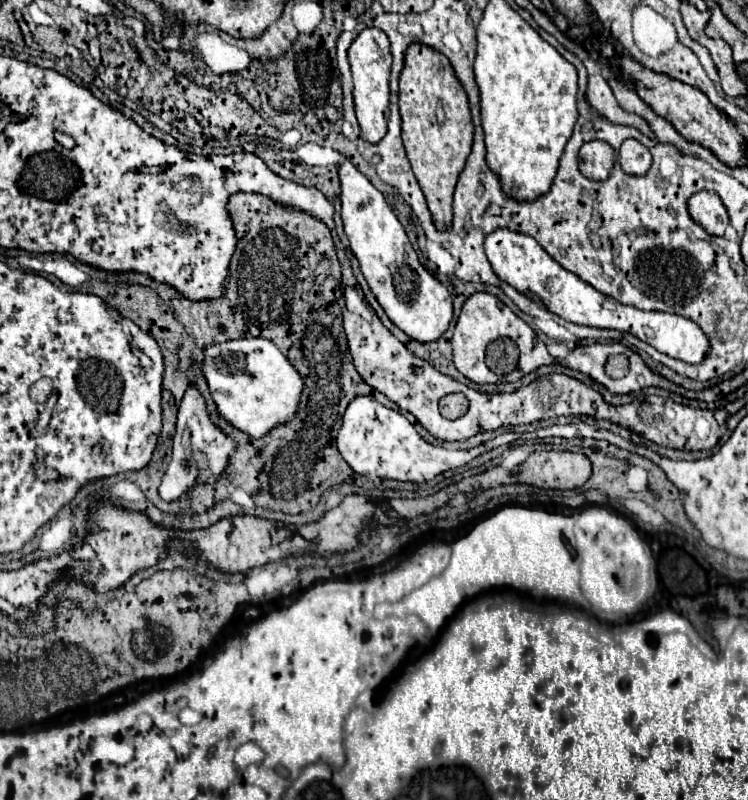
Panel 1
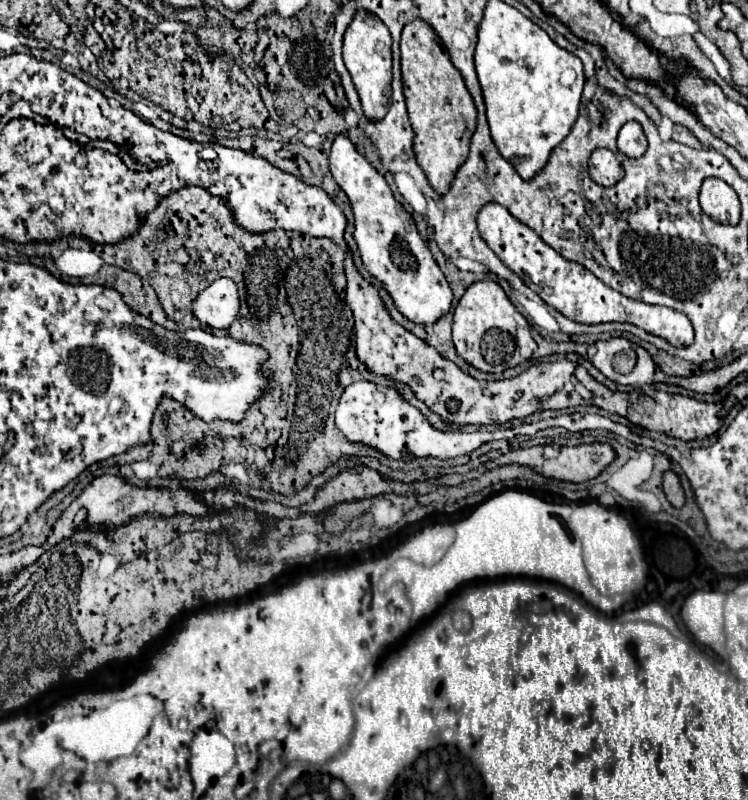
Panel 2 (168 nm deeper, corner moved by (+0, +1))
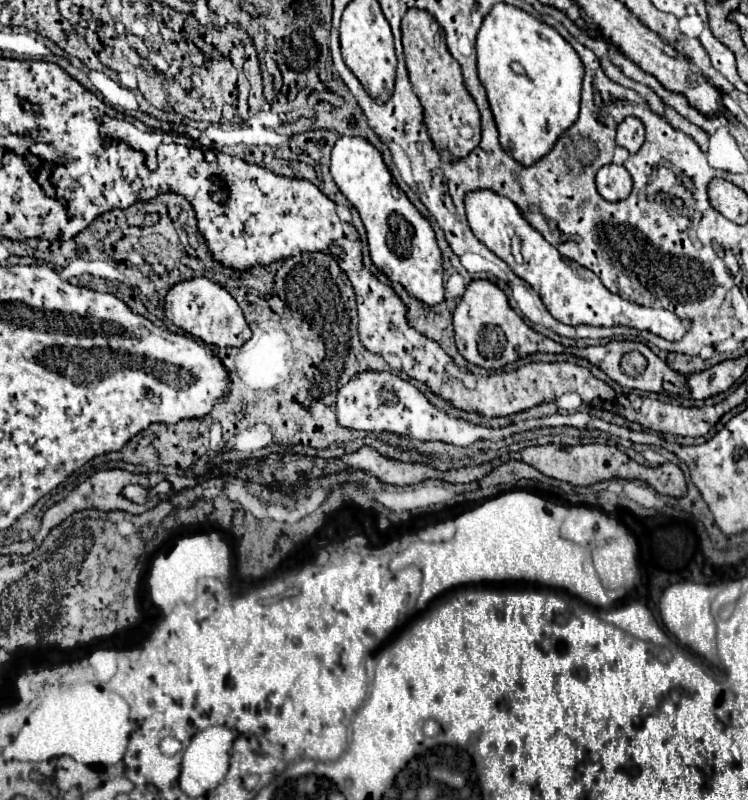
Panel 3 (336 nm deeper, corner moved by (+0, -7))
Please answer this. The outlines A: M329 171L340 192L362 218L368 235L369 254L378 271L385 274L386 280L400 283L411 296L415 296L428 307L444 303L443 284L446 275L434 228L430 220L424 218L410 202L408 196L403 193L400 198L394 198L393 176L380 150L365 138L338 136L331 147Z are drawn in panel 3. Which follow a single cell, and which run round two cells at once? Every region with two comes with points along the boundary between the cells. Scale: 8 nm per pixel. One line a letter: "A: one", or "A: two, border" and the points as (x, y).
A: one

